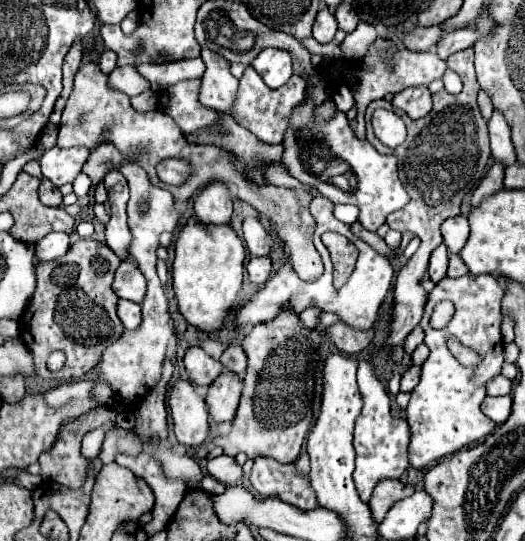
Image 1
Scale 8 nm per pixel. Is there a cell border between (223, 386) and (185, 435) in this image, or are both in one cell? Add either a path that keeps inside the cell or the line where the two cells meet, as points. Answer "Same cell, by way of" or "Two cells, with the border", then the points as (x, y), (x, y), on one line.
Two cells, with the border (205, 394), (204, 399), (207, 403), (208, 411), (212, 422)

